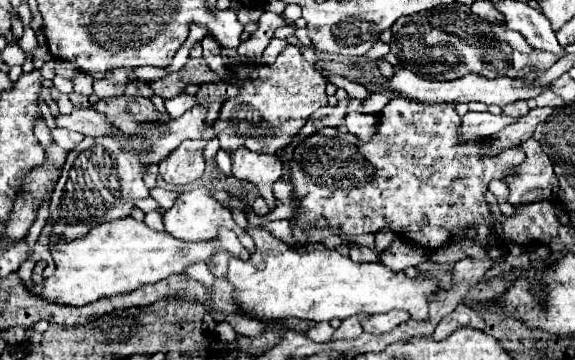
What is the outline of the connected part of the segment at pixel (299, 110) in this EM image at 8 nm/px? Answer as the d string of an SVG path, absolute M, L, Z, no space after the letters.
M296 45L286 47L284 53L276 59L274 65L234 65L230 67L228 77L220 77L214 73L206 59L190 59L182 69L180 69L180 79L188 85L202 85L202 83L234 83L238 85L238 95L232 99L226 99L222 103L220 115L214 121L214 131L216 137L220 139L220 149L226 153L234 153L234 133L244 139L244 145L250 151L260 151L260 153L276 153L278 149L286 147L292 143L294 135L306 125L308 117L322 105L328 103L326 97L326 79L310 67L310 63L302 57L300 49Z

